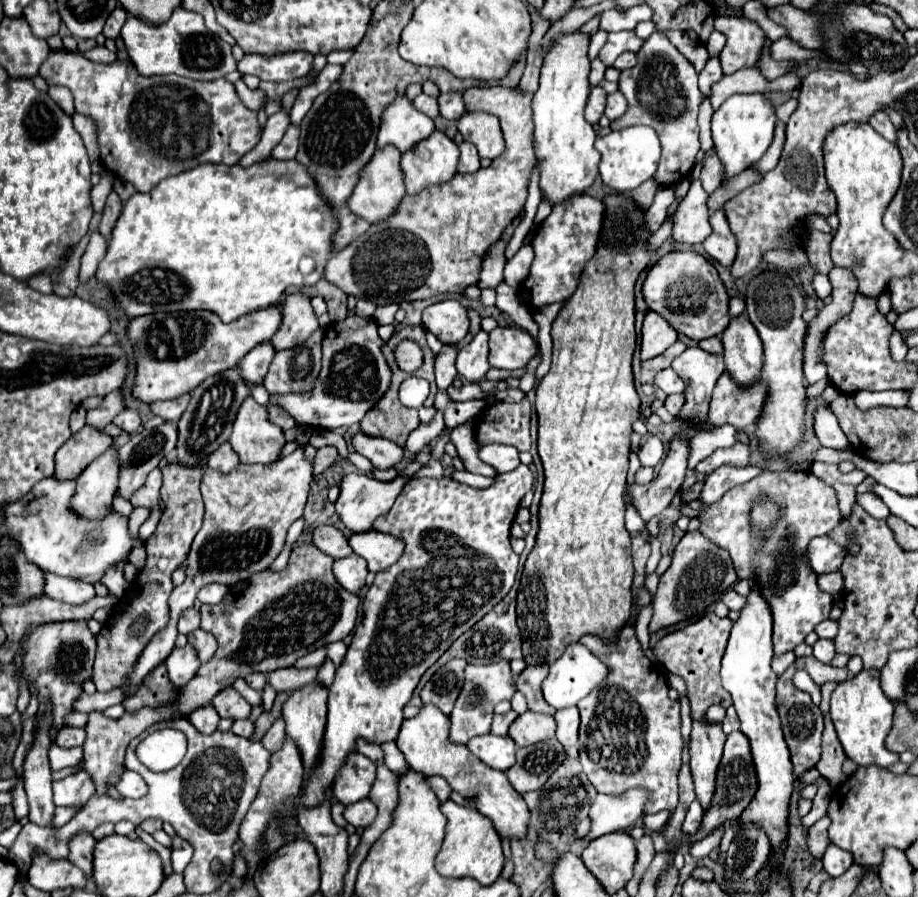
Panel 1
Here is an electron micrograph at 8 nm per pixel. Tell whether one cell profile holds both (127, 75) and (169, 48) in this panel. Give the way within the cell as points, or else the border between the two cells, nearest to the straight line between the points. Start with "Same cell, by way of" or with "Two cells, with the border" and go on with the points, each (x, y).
Two cells, with the border (130, 59), (135, 65), (137, 72), (141, 76), (146, 77), (177, 75), (196, 81), (211, 81), (225, 77)

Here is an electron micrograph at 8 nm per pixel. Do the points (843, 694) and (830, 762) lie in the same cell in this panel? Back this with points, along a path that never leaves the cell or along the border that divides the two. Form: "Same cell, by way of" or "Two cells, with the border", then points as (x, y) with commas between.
Two cells, with the border (830, 715), (837, 736), (839, 737), (839, 742), (841, 742), (841, 746), (843, 746), (843, 750), (845, 751), (845, 754), (848, 757)

